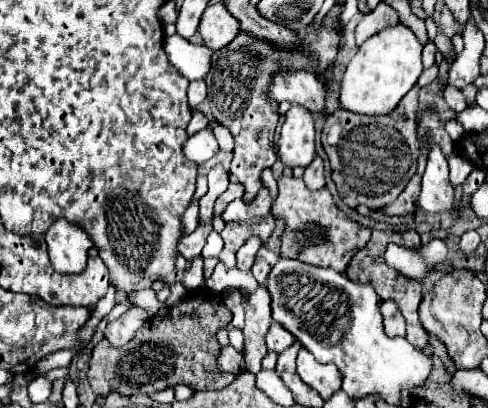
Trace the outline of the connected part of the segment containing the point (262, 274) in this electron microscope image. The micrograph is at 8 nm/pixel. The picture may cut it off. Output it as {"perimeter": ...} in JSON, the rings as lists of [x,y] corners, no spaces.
{"perimeter":[[[257,260],[257,262],[253,264],[251,272],[253,272],[253,276],[259,280],[259,284],[263,284],[263,282],[267,280],[269,272],[271,272],[271,266],[269,266],[265,260]]]}

